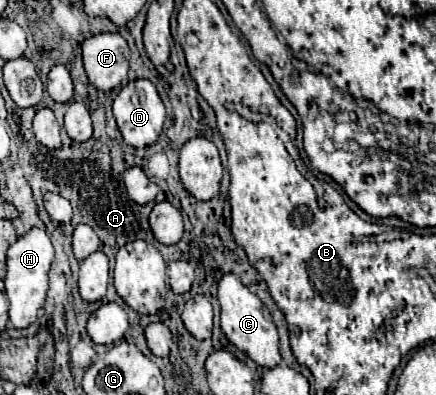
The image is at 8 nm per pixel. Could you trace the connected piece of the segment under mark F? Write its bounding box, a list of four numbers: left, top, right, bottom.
[82,33,130,91]

